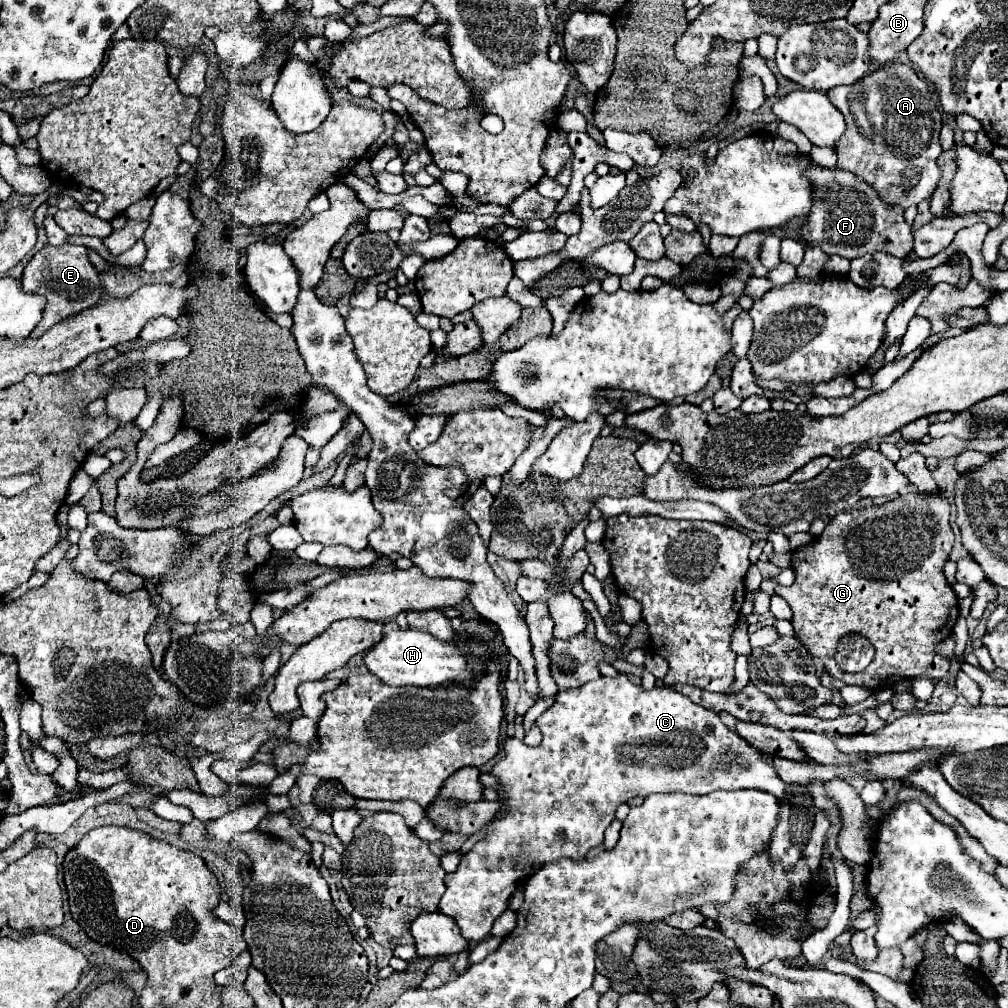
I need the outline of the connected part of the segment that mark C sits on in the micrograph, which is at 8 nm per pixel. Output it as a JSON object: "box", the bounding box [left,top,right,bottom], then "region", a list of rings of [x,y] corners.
{"box":[440,674,786,942],"region":[[[618,674],[616,678],[600,678],[600,680],[594,680],[594,682],[586,682],[584,686],[576,688],[576,690],[560,690],[556,694],[556,700],[554,704],[538,716],[536,720],[536,726],[540,728],[542,732],[542,744],[538,748],[530,748],[526,746],[522,740],[518,738],[508,738],[506,740],[506,756],[492,768],[492,774],[498,776],[500,784],[504,786],[504,798],[500,798],[500,812],[494,816],[494,820],[488,824],[488,836],[478,842],[470,852],[466,852],[456,868],[456,872],[452,874],[446,874],[446,892],[440,900],[440,910],[448,916],[452,916],[456,920],[456,924],[460,926],[460,932],[462,936],[468,940],[468,942],[480,942],[484,940],[488,934],[490,934],[490,928],[494,924],[500,914],[508,908],[508,900],[510,900],[514,890],[518,888],[518,884],[522,882],[522,878],[526,876],[526,870],[528,872],[534,872],[534,868],[540,868],[542,864],[546,862],[556,862],[560,858],[572,858],[572,860],[582,860],[590,848],[602,844],[604,840],[604,830],[610,826],[610,822],[614,820],[614,812],[620,804],[628,802],[630,798],[646,798],[650,794],[656,794],[656,792],[686,792],[686,794],[710,794],[714,790],[738,790],[738,788],[760,788],[760,790],[768,790],[770,794],[774,794],[778,800],[784,798],[784,792],[786,792],[786,784],[778,778],[778,774],[774,772],[772,766],[764,764],[764,760],[760,760],[760,752],[750,746],[744,738],[740,738],[736,732],[728,730],[722,720],[718,718],[718,714],[694,704],[686,694],[682,692],[676,692],[674,688],[668,688],[668,686],[654,686],[652,690],[644,690],[642,686],[636,686],[632,684],[626,674]]]}

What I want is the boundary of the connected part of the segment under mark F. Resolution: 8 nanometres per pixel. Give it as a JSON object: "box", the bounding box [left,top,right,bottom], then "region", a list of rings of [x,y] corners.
{"box":[802,164,914,260],"region":[[[812,164],[808,176],[816,180],[816,190],[820,192],[812,194],[816,208],[810,214],[808,224],[802,228],[802,236],[808,240],[810,246],[820,246],[826,254],[838,254],[848,260],[876,250],[894,252],[900,258],[910,254],[914,240],[910,224],[906,224],[902,216],[902,208],[892,208],[884,204],[872,190],[872,186],[868,186],[852,172],[844,172],[838,168],[830,170]]]}

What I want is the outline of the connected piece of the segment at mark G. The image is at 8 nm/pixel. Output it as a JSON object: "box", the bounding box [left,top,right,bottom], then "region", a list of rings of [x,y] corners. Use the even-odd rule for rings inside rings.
{"box":[776,494,960,690],"region":[[[904,494],[904,496],[900,496],[896,500],[890,500],[886,504],[880,504],[880,506],[866,506],[866,508],[860,508],[860,510],[838,512],[818,538],[812,538],[808,544],[804,544],[802,548],[792,552],[792,570],[796,574],[796,582],[788,588],[786,586],[776,586],[776,594],[782,596],[792,608],[794,636],[800,640],[800,644],[808,650],[808,654],[812,658],[820,658],[824,662],[824,668],[832,678],[838,678],[844,684],[858,684],[858,686],[866,686],[870,690],[882,690],[882,688],[892,688],[898,680],[918,678],[922,674],[928,674],[934,680],[942,680],[942,678],[948,676],[950,662],[946,658],[942,658],[940,654],[936,654],[936,650],[934,650],[938,642],[942,642],[944,638],[948,638],[952,634],[952,628],[954,628],[956,618],[960,614],[958,612],[958,598],[956,598],[952,586],[946,582],[946,578],[942,574],[942,562],[948,562],[948,556],[952,552],[952,544],[954,544],[954,532],[948,524],[948,516],[950,516],[950,504],[944,498],[944,494],[928,494],[928,496],[924,496],[924,494]],[[848,634],[866,636],[872,642],[872,646],[876,648],[876,656],[874,656],[872,664],[866,670],[856,672],[856,674],[848,674],[848,672],[840,670],[840,666],[834,660],[836,644],[840,642],[840,638],[844,638]]]}

